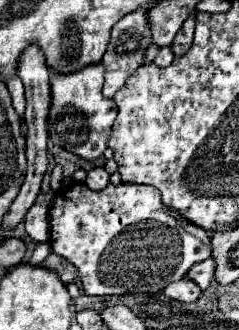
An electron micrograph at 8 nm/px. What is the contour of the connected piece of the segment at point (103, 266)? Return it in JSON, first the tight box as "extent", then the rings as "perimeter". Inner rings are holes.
{"extent":[50,182,210,296],"perimeter":[[[84,182],[64,184],[54,192],[50,204],[50,246],[52,252],[78,268],[82,288],[90,296],[160,292],[170,282],[186,276],[192,264],[210,258],[210,236],[204,228],[190,224],[184,216],[162,204],[160,192],[146,184],[108,184],[104,190],[90,190]]]}

